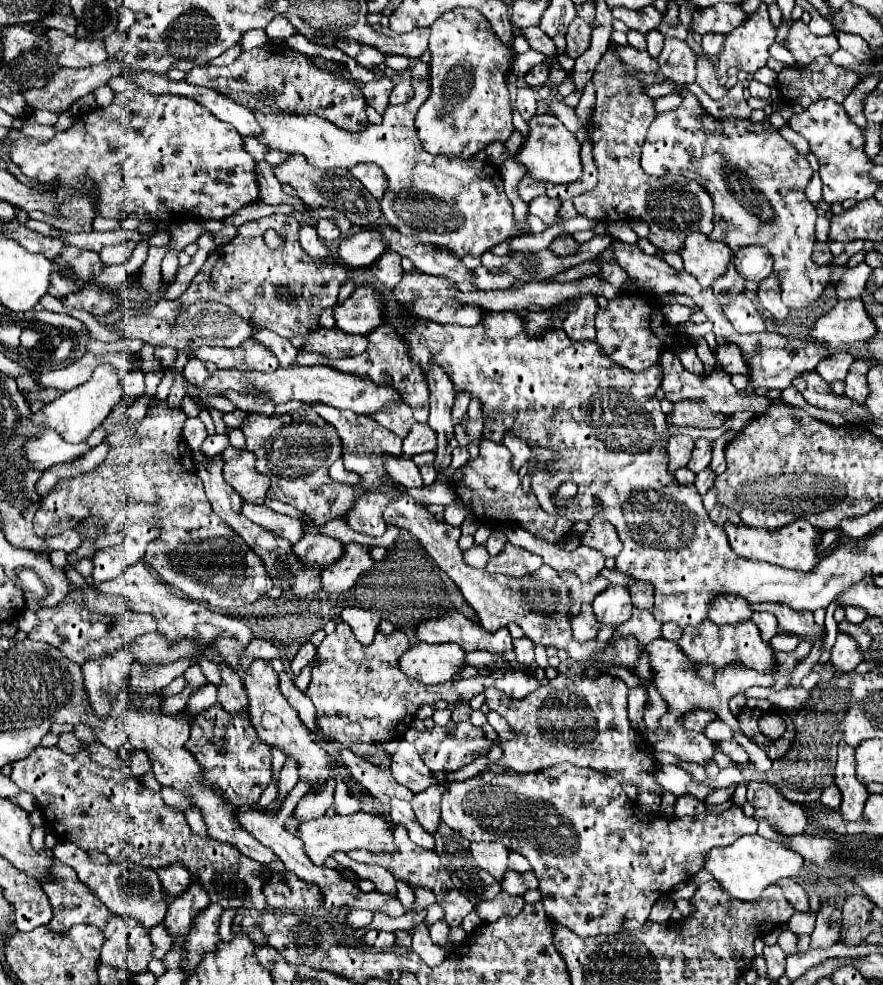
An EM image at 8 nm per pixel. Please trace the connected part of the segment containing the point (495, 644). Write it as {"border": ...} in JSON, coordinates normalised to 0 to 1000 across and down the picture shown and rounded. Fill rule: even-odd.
{"border":[[[510,620],[498,628],[487,628],[473,635],[473,649],[482,653],[519,653],[525,661],[580,661],[580,645],[575,639],[562,643],[548,641],[541,632],[528,628],[523,622]]]}

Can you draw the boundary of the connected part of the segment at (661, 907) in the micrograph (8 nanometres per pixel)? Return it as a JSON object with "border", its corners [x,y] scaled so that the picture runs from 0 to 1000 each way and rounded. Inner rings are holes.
{"border":[[[747,913],[745,917],[741,917],[738,927],[736,927],[736,935],[757,935],[759,927],[763,923],[763,915],[761,913]]]}

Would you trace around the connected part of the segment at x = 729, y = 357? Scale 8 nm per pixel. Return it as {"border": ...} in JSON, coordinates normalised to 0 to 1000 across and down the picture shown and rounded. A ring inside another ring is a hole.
{"border":[[[813,350],[809,356],[811,369],[824,379],[840,379],[847,381],[847,371],[840,364],[836,350]]]}

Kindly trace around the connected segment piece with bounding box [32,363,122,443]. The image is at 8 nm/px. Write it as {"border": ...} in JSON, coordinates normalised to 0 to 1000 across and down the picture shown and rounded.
{"border":[[[113,369],[97,389],[84,393],[82,397],[75,397],[63,407],[54,409],[48,417],[39,419],[36,425],[41,429],[50,429],[54,436],[66,438],[77,450],[91,450],[100,446],[100,442],[120,425],[120,421],[125,421],[129,411],[138,405],[136,385],[138,383],[134,381],[134,375],[129,371]]]}

